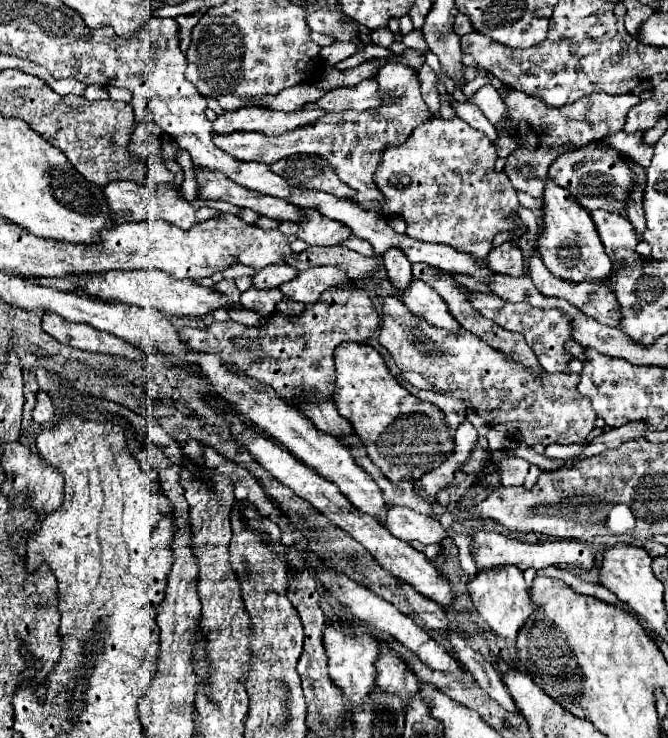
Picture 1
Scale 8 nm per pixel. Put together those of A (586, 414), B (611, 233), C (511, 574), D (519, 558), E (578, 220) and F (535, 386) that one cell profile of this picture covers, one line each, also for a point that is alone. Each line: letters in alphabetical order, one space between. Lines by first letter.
A F
B
C
D
E

